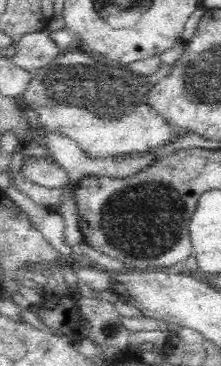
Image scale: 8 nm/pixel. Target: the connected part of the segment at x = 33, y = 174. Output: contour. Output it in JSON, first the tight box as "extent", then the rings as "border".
{"extent":[21,156,69,189],"border":[[[48,156],[27,159],[21,172],[30,182],[49,189],[69,184],[68,173]]]}

